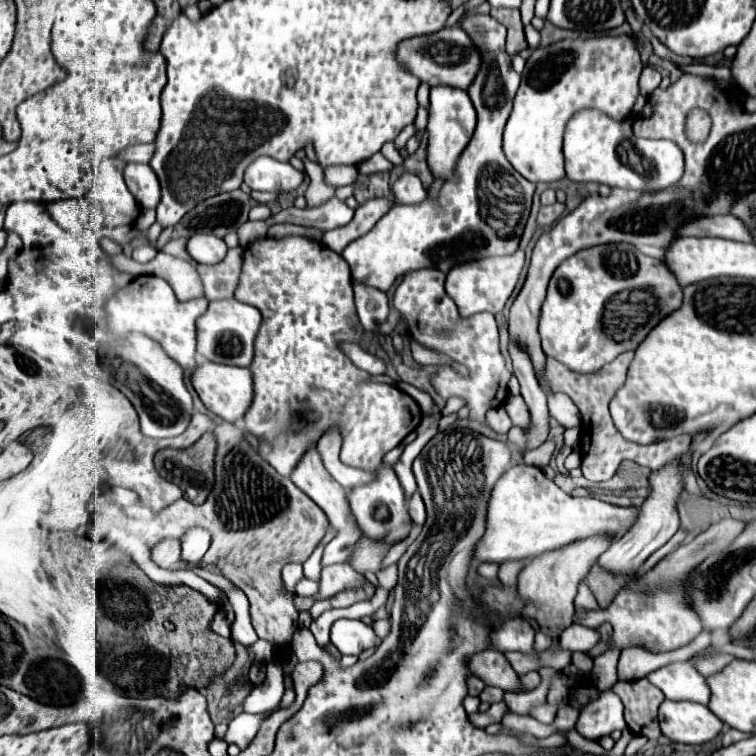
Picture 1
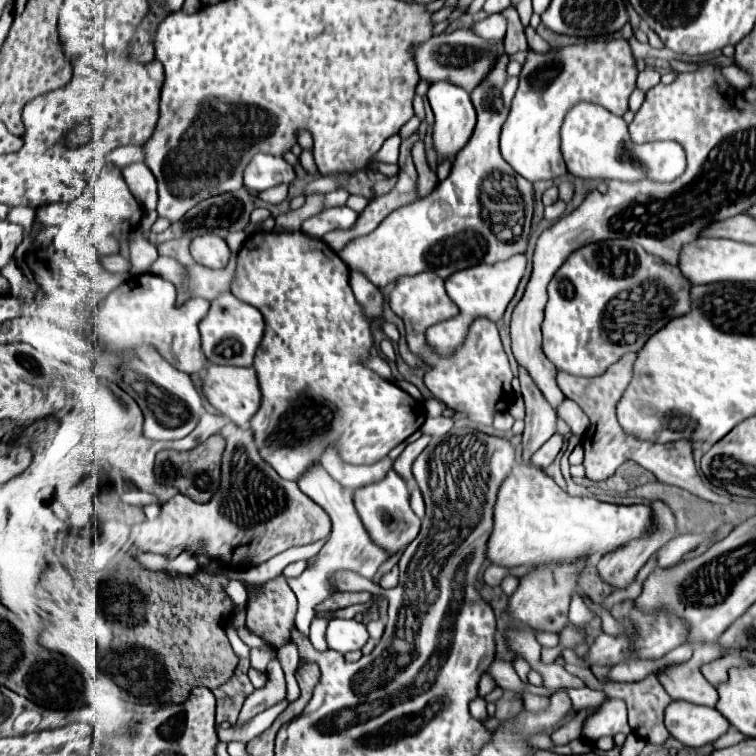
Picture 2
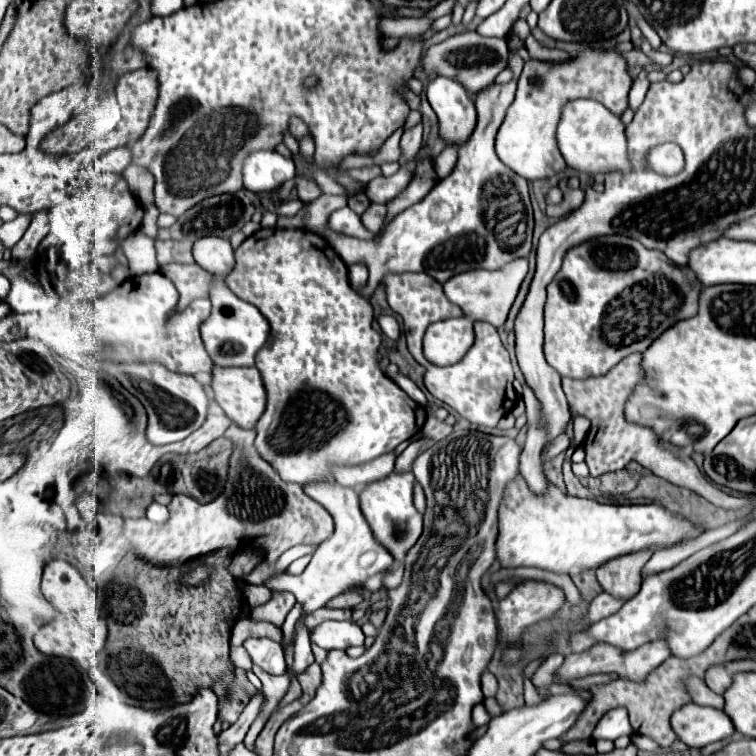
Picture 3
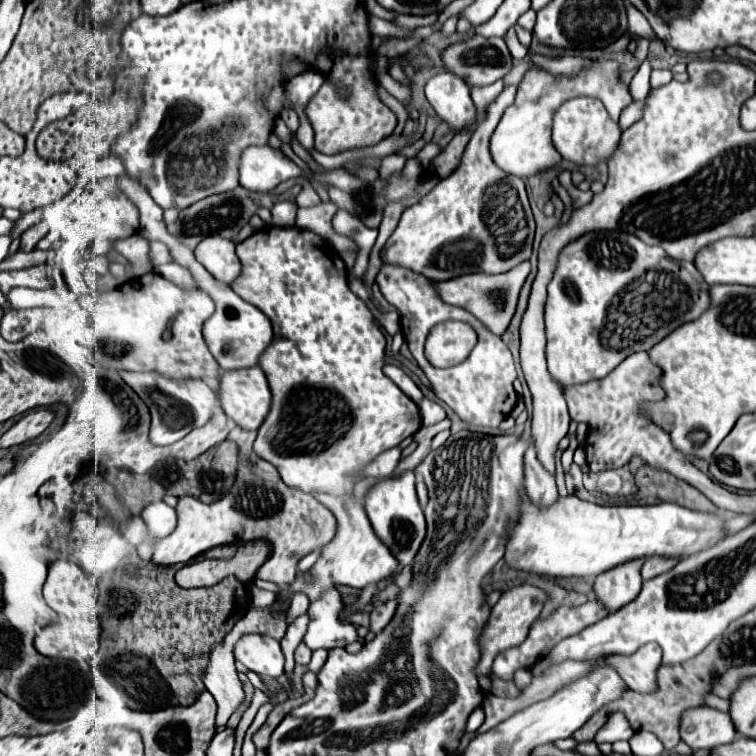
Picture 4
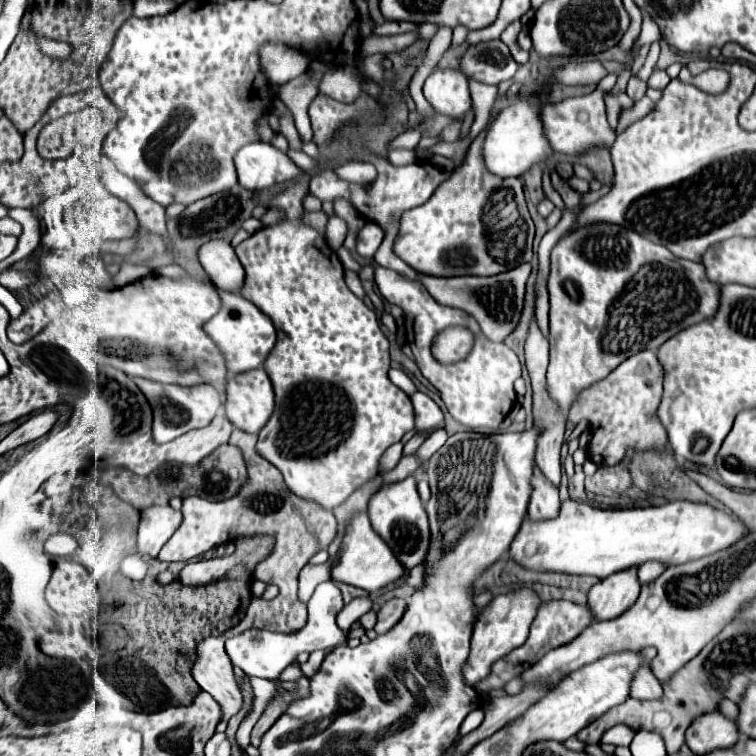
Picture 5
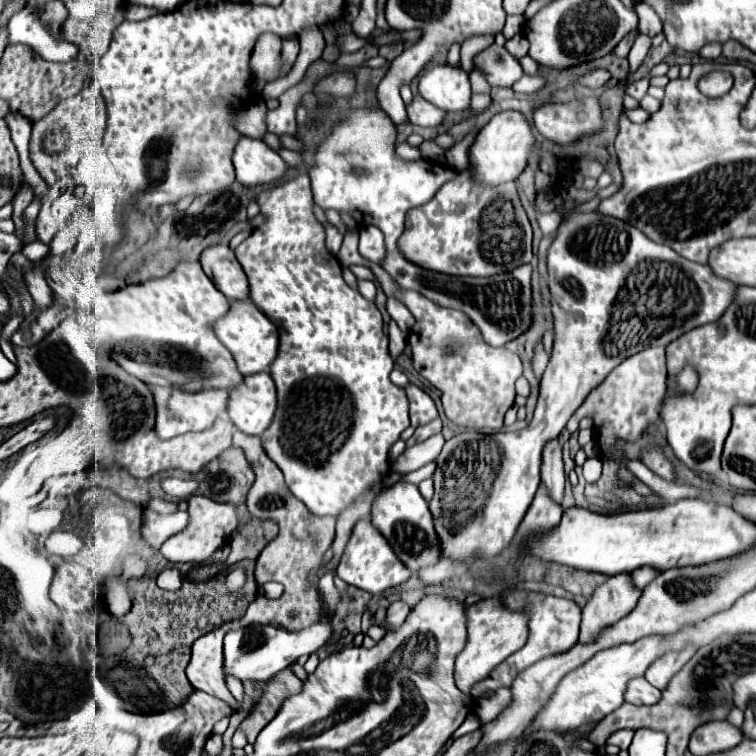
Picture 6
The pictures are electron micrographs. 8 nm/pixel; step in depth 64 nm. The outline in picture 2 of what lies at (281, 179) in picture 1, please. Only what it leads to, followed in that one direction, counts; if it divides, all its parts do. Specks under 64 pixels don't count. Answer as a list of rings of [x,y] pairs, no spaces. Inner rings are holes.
[[[256,154],[244,170],[244,186],[248,190],[262,192],[278,184],[290,184],[294,176],[294,168],[282,156]]]

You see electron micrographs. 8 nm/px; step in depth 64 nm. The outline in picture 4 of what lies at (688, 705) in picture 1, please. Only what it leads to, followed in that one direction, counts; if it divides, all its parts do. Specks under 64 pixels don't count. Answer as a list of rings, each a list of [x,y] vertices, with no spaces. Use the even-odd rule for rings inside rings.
[[[692,708],[692,712],[684,714],[682,740],[696,750],[712,750],[722,744],[730,744],[736,738],[736,728],[730,714],[724,714],[714,708]]]

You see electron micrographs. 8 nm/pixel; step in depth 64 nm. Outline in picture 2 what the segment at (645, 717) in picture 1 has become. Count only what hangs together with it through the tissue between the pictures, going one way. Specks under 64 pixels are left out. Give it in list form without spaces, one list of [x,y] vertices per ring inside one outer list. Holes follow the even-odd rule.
[[[668,664],[668,666],[664,666],[664,668],[658,668],[656,672],[648,674],[648,676],[646,676],[644,680],[640,680],[640,682],[600,682],[600,680],[594,678],[594,674],[592,674],[590,669],[576,666],[573,666],[573,668],[570,666],[570,673],[579,678],[584,678],[586,684],[588,684],[588,688],[594,688],[594,690],[604,692],[606,698],[620,698],[620,700],[624,700],[626,706],[630,706],[630,728],[632,728],[632,732],[634,732],[638,738],[644,738],[644,740],[650,740],[650,742],[656,744],[656,746],[662,746],[662,744],[670,738],[670,732],[666,730],[666,724],[664,724],[664,712],[666,712],[666,708],[674,702],[674,698],[666,692],[666,688],[662,686],[662,682],[660,682],[658,676],[660,676],[664,670],[672,668],[672,666],[674,666],[674,664]]]

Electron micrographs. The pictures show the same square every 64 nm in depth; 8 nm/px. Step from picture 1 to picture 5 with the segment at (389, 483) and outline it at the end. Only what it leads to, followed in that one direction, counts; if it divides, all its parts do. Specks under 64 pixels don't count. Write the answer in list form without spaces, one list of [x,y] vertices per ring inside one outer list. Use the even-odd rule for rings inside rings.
[[[408,476],[402,482],[382,486],[370,498],[368,516],[372,518],[372,528],[386,540],[386,544],[392,548],[396,558],[408,570],[426,562],[428,548],[430,548],[430,526],[428,526],[428,514],[416,490],[416,480],[412,476]]]

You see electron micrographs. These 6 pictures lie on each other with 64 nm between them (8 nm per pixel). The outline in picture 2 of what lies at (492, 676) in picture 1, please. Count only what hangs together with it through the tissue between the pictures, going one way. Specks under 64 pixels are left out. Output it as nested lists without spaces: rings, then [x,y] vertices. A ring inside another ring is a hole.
[[[494,660],[494,664],[490,664],[488,672],[494,676],[496,684],[500,688],[510,688],[510,690],[516,690],[516,692],[524,692],[524,690],[530,690],[530,693],[540,696],[550,697],[555,691],[548,690],[543,686],[533,686],[529,683],[522,684],[522,680],[518,678],[516,670],[512,668],[512,664],[506,664],[502,660]]]

